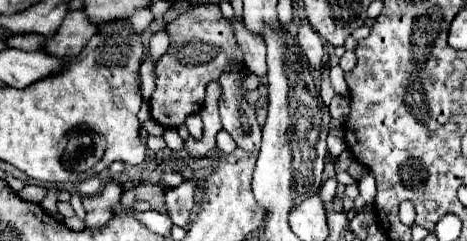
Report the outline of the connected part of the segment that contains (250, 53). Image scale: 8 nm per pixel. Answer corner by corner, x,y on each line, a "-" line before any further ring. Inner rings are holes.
238,19
232,21
232,27
234,27
234,35
238,39
238,45
240,49
244,51
244,63
246,63
246,69
250,73
254,73
262,85
268,85
266,81
266,45
246,29
244,23
240,23

